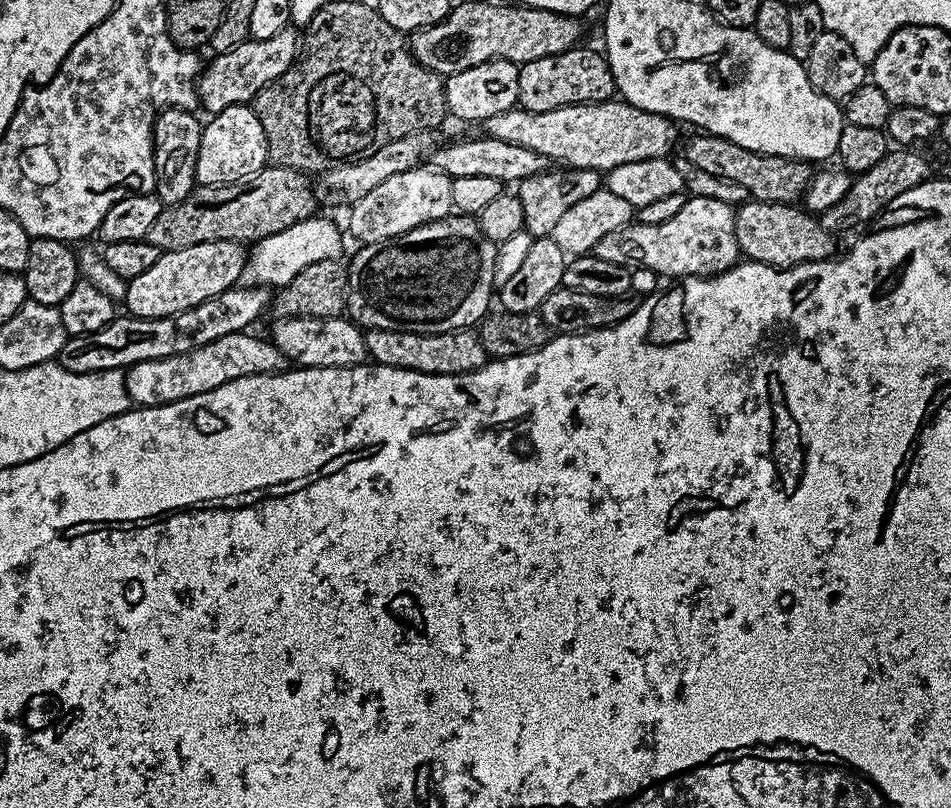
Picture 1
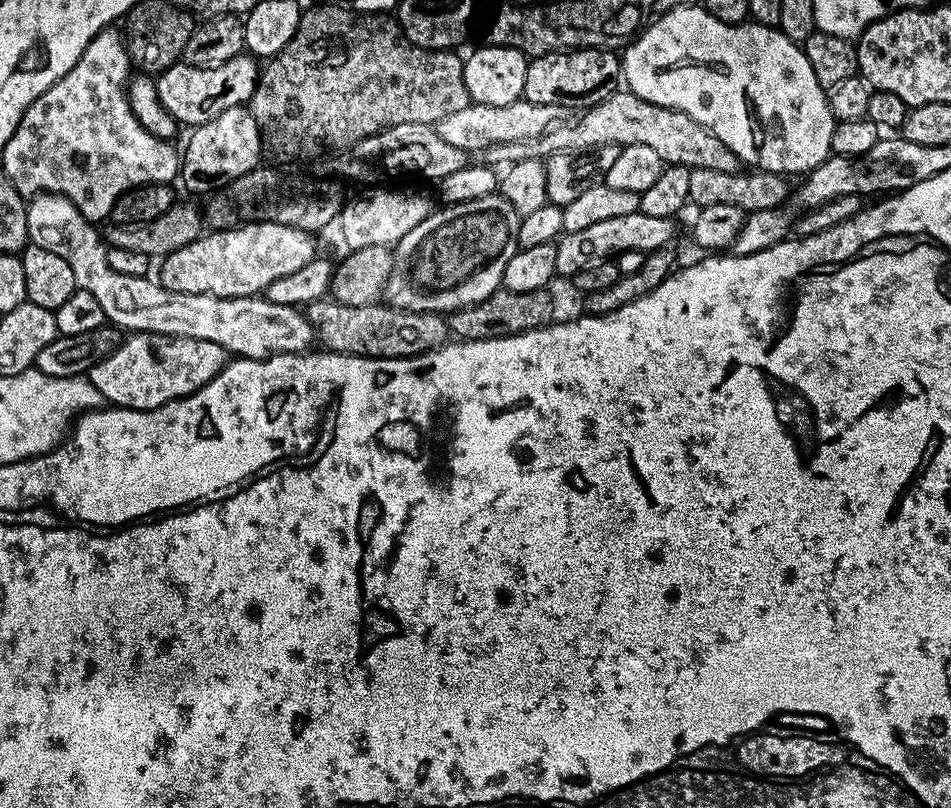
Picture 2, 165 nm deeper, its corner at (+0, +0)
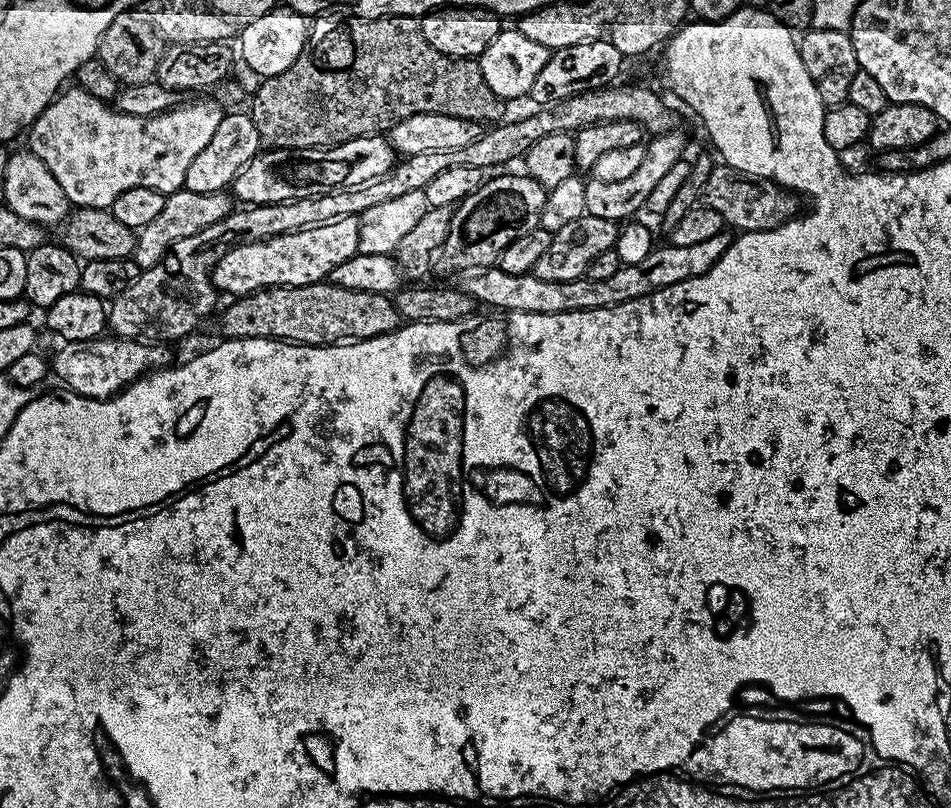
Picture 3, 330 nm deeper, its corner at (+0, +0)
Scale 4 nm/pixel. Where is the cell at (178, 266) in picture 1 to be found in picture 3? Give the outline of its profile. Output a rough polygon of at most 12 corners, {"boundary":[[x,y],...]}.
{"boundary":[[351,216],[231,248],[217,293],[327,281],[358,252]]}

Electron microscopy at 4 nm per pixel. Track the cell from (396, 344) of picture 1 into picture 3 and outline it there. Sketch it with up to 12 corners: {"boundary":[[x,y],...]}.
{"boundary":[[330,282],[233,299],[220,336],[293,344],[401,327],[395,299]]}

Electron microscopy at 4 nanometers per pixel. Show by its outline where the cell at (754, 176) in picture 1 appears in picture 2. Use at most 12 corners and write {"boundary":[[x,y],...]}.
{"boundary":[[612,92],[573,124],[490,146],[507,166],[599,144],[650,146],[665,165],[742,168],[690,114]]}

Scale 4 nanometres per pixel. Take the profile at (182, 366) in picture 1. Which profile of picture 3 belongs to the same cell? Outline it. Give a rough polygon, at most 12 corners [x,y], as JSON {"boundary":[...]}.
{"boundary":[[160,342],[61,343],[50,372],[108,400],[173,363]]}

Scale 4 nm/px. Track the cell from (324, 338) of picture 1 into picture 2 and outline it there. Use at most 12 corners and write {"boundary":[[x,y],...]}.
{"boundary":[[66,197],[26,207],[29,241],[125,333],[218,342],[233,357],[306,352],[300,308],[166,290],[118,274]]}

